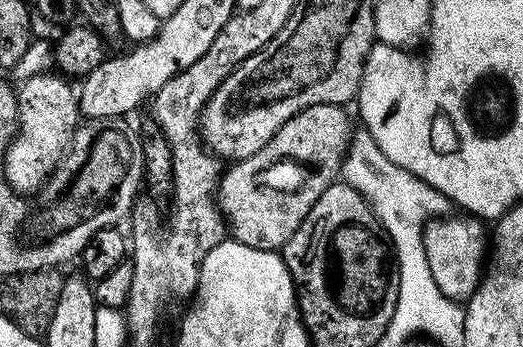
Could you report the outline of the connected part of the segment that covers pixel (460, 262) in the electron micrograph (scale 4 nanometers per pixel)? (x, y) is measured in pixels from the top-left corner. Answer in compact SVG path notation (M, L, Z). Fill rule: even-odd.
M467 214L453 215L427 222L423 230L424 250L441 294L454 301L466 302L475 292L479 277L483 274L489 240L485 232L483 236L484 225L478 219Z

